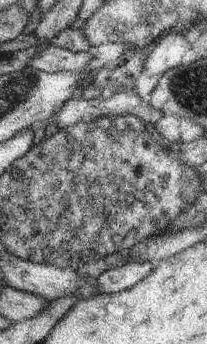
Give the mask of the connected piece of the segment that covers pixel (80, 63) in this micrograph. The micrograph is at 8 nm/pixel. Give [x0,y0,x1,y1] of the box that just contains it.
[29,45,93,73]

